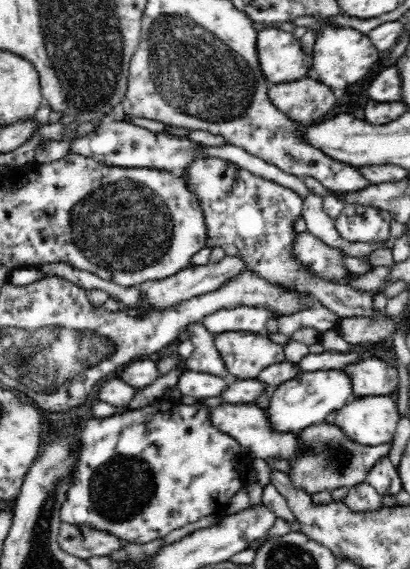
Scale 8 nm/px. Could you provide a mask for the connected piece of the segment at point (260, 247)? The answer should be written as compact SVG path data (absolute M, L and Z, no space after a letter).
M217 157L198 158L185 169L185 182L189 190L195 193L196 200L200 202L206 222L206 248L220 247L226 252L226 256L236 256L244 261L244 271L252 272L269 283L292 288L299 293L310 293L320 300L322 306L345 317L370 317L379 318L385 311L373 308L372 295L366 291L352 289L348 284L338 284L327 281L318 275L313 275L309 268L296 260L293 256L294 241L297 233L294 230L294 222L303 219L302 211L304 201L298 193L284 187L274 181L258 177L250 171L240 168L238 164Z

